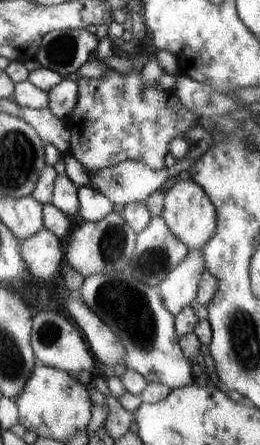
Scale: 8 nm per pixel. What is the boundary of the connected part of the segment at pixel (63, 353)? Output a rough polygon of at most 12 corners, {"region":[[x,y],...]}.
{"region":[[52,310],[33,317],[38,362],[76,376],[99,367],[82,333]]}

